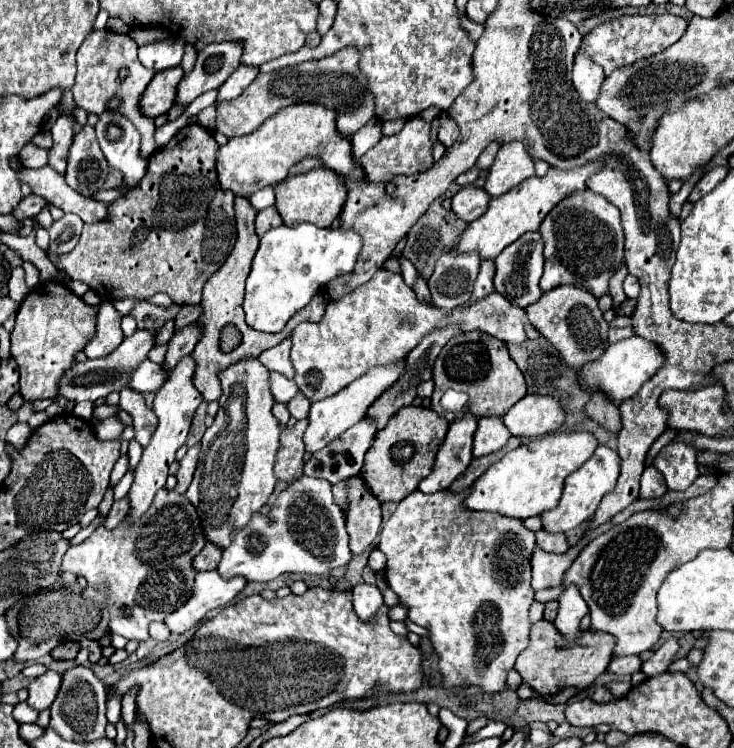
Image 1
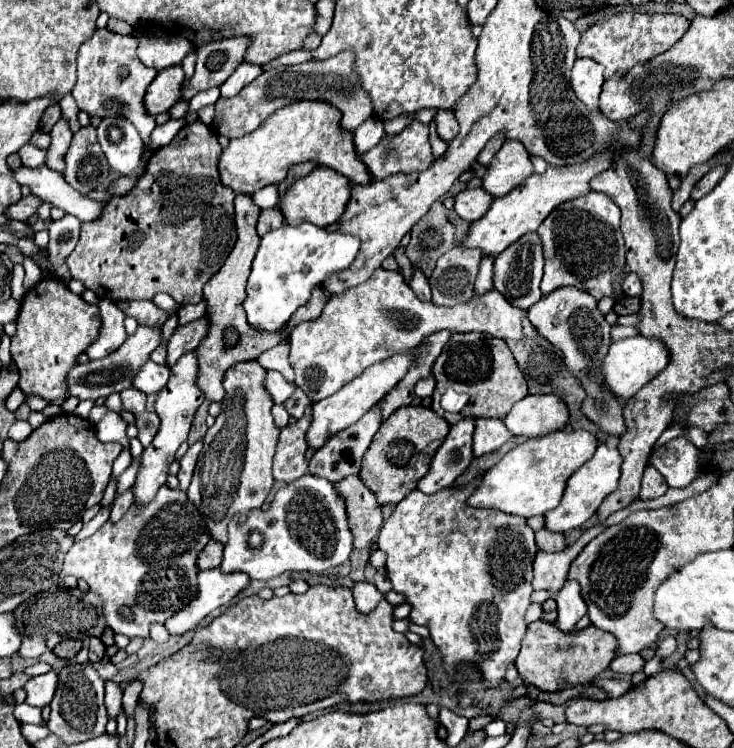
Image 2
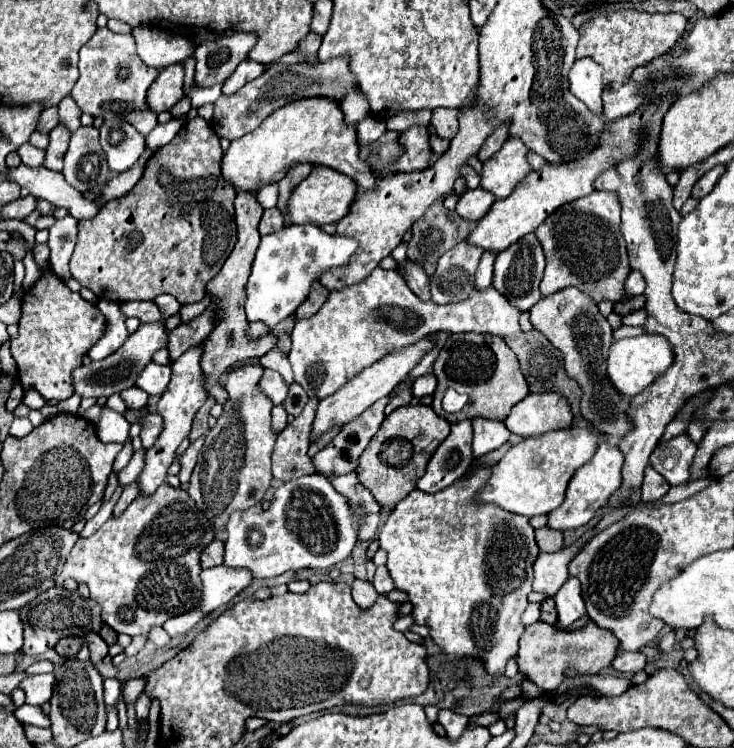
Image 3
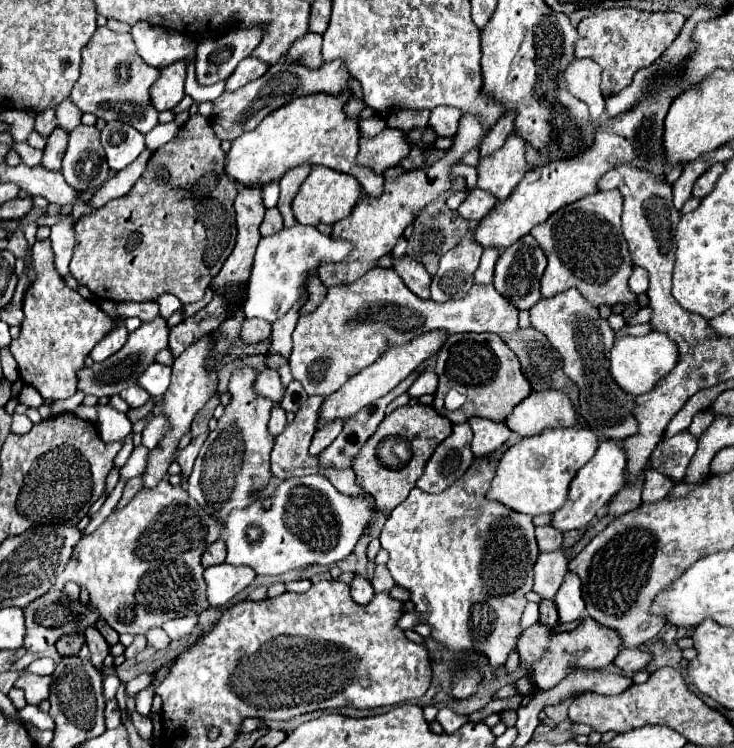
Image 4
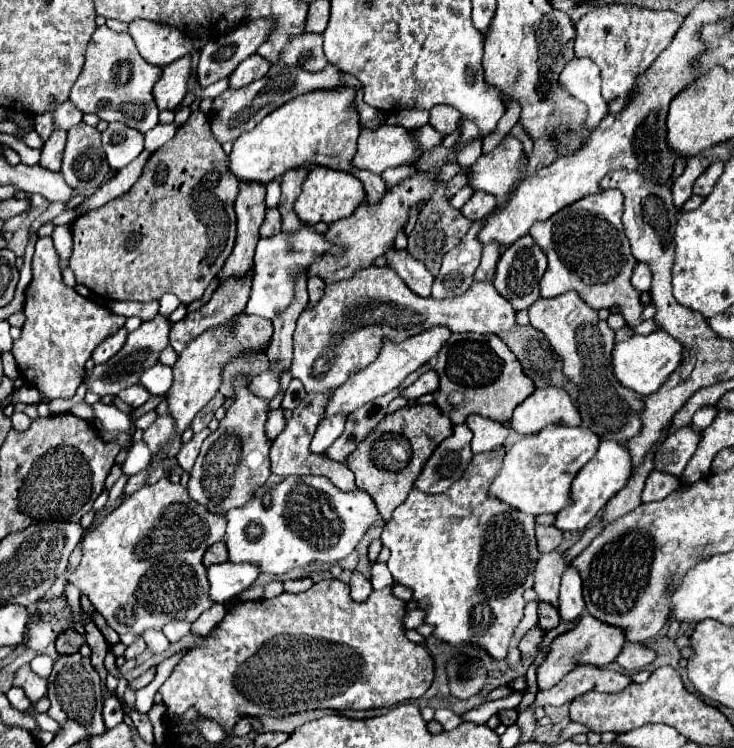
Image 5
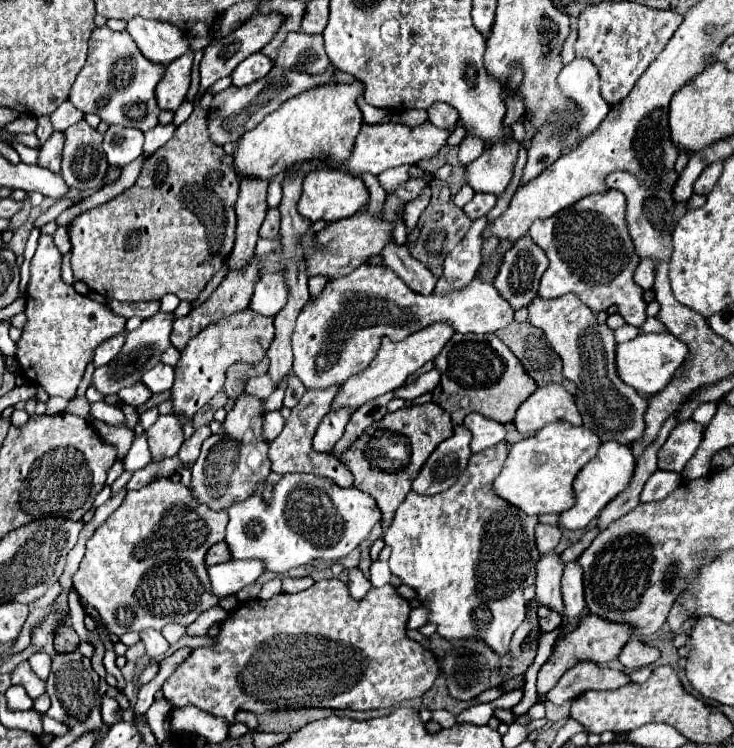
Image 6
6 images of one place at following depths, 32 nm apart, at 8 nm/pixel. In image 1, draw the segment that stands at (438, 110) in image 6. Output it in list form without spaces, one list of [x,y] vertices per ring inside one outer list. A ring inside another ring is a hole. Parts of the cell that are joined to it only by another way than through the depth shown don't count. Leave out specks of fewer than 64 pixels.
[[[440,112],[438,116],[440,126],[438,126],[438,140],[448,148],[452,146],[452,142],[456,142],[460,136],[458,124],[448,116],[448,112]]]

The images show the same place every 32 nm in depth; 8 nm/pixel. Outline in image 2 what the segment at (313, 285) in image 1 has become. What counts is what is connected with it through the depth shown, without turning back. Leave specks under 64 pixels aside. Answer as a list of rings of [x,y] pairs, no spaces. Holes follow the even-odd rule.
[[[284,224],[276,232],[262,236],[246,286],[248,296],[244,300],[244,310],[248,314],[248,324],[266,332],[280,330],[296,312],[296,308],[308,302],[316,284],[322,284],[328,274],[352,264],[358,248],[360,240],[356,240],[356,236],[326,232],[314,224]]]

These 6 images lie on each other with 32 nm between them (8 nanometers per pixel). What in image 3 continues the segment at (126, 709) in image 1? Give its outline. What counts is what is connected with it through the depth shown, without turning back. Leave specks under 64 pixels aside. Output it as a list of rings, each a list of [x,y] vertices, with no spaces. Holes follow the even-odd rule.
[[[140,676],[140,678],[132,678],[132,680],[128,680],[124,684],[124,700],[126,700],[126,704],[134,702],[138,698],[138,694],[146,688],[146,682],[148,682],[148,678]]]

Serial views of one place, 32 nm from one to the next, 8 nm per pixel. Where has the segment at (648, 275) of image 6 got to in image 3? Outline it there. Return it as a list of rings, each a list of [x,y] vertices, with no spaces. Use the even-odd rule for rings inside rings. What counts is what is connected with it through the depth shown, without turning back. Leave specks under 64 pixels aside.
[[[632,270],[632,272],[630,272],[630,276],[628,276],[628,280],[626,280],[626,288],[628,288],[628,292],[630,292],[632,296],[638,296],[638,294],[644,292],[646,280],[644,280],[644,276],[640,274],[640,270]]]

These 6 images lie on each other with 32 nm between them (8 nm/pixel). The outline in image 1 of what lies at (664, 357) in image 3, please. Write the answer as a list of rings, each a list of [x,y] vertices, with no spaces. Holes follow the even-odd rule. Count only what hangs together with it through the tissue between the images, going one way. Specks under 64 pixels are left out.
[[[632,336],[616,344],[610,344],[610,348],[606,348],[600,360],[586,364],[586,368],[582,368],[580,372],[578,382],[580,386],[604,388],[604,392],[608,392],[608,396],[612,396],[612,400],[618,402],[618,400],[626,400],[634,396],[642,388],[642,384],[646,384],[662,366],[664,366],[662,348],[656,342],[650,342],[640,336]]]

